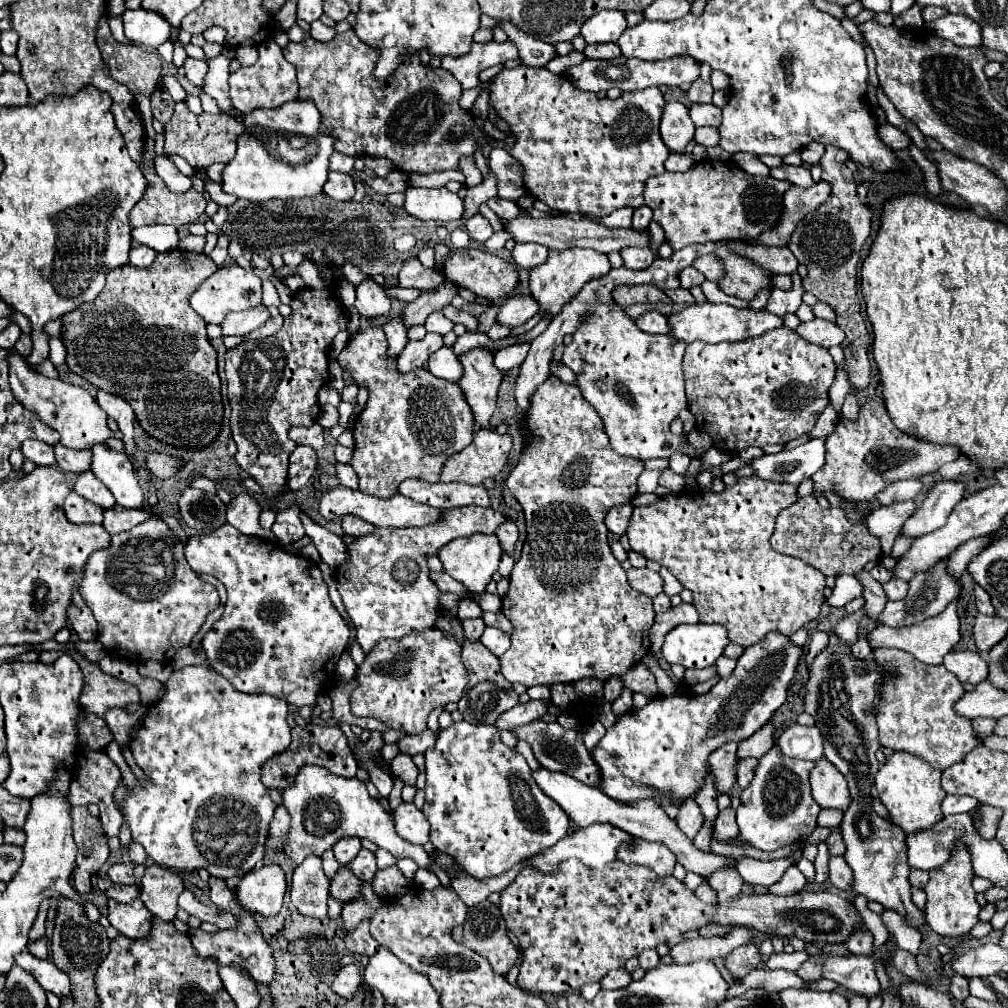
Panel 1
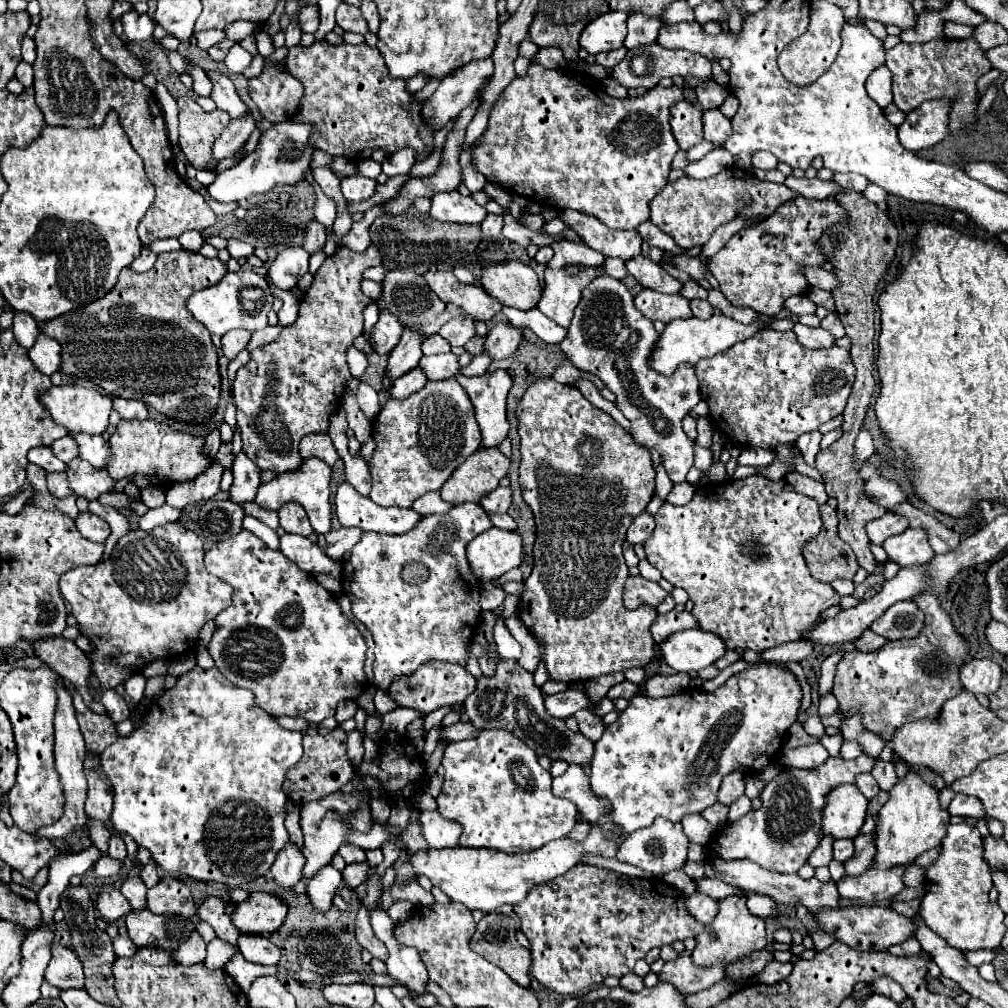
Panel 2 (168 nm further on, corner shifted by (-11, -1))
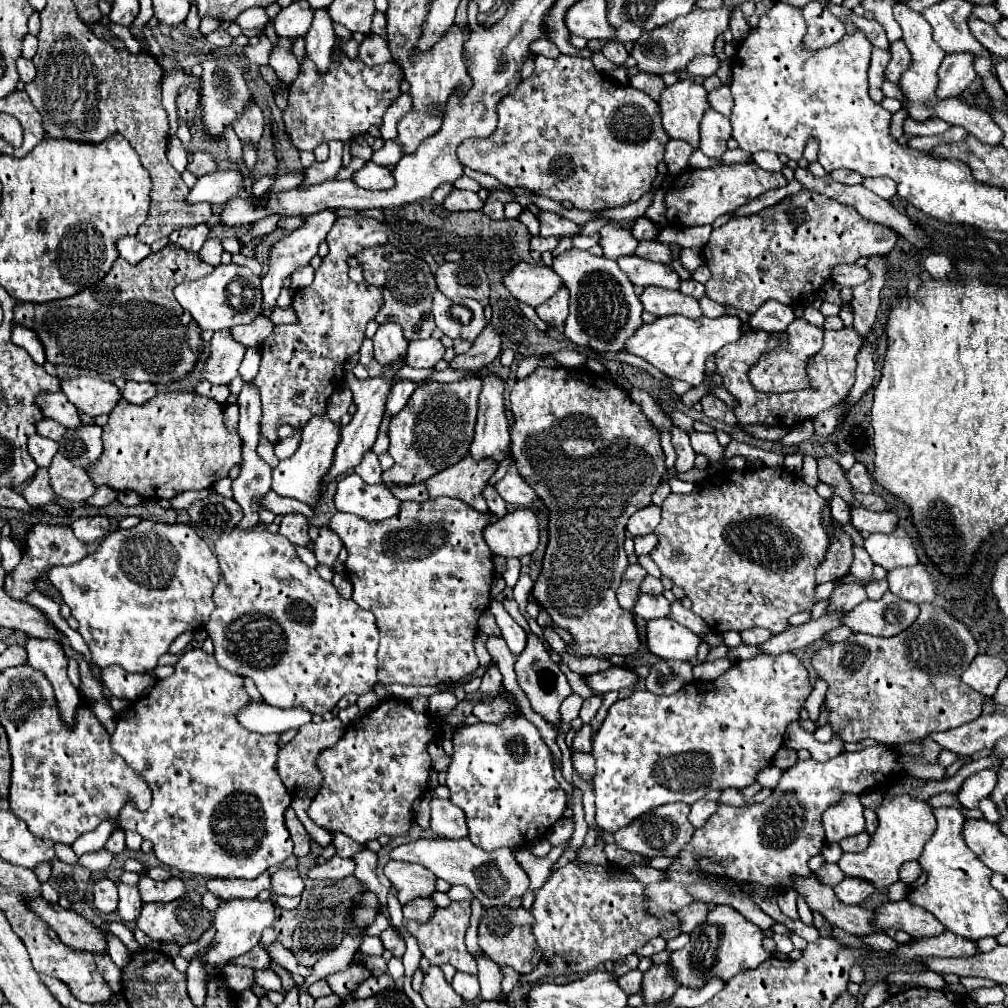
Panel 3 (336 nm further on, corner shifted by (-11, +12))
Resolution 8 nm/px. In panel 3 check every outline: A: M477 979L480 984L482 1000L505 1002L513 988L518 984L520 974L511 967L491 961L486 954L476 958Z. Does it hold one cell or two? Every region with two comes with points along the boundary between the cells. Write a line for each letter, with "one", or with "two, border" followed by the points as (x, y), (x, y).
A: two, border (500, 965), (499, 968), (502, 975), (500, 983), (501, 993), (497, 999)

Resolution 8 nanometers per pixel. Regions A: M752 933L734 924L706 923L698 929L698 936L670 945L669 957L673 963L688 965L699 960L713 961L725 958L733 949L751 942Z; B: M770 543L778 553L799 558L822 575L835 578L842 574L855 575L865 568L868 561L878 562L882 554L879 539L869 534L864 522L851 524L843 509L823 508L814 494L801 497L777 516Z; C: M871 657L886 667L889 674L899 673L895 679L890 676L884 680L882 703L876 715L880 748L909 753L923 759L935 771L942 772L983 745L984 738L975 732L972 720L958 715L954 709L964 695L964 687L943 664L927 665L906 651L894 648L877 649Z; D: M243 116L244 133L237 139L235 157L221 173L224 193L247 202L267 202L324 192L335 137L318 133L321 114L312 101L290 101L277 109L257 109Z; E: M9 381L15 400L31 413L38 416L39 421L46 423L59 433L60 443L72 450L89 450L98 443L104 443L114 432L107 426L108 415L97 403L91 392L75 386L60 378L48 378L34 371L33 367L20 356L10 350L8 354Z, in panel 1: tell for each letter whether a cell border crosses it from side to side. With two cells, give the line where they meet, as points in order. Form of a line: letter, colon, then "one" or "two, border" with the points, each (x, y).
A: two, border (734, 927), (724, 935), (698, 936)
B: one
C: one
D: one
E: one

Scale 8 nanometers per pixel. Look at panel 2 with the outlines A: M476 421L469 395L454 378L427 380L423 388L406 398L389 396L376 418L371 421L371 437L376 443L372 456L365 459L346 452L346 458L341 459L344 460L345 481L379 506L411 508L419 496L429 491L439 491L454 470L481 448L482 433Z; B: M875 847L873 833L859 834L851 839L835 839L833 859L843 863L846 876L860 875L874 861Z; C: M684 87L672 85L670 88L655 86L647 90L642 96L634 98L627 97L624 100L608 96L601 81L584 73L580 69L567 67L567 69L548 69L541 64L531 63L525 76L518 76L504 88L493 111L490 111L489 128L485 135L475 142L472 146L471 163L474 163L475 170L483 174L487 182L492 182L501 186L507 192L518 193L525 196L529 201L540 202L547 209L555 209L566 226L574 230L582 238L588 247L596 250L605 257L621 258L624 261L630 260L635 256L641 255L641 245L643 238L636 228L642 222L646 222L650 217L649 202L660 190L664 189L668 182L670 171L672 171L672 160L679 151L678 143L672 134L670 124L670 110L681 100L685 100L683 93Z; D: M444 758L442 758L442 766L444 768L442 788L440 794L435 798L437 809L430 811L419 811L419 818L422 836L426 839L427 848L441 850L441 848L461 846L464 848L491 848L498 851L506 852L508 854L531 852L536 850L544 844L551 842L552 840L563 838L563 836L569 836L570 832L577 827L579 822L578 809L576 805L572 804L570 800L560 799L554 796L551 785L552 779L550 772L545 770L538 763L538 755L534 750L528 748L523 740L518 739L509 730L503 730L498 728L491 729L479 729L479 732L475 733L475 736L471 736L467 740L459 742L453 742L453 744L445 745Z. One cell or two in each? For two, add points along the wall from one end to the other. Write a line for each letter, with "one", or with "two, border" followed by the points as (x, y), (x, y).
A: two, border (367, 459), (370, 477), (369, 495)
B: two, border (853, 839), (854, 851), (849, 858), (842, 862)
C: two, border (558, 212), (564, 208), (577, 209), (598, 217), (610, 227), (635, 228)
D: two, border (436, 810), (444, 817), (455, 821), (461, 827), (458, 837), (459, 844)

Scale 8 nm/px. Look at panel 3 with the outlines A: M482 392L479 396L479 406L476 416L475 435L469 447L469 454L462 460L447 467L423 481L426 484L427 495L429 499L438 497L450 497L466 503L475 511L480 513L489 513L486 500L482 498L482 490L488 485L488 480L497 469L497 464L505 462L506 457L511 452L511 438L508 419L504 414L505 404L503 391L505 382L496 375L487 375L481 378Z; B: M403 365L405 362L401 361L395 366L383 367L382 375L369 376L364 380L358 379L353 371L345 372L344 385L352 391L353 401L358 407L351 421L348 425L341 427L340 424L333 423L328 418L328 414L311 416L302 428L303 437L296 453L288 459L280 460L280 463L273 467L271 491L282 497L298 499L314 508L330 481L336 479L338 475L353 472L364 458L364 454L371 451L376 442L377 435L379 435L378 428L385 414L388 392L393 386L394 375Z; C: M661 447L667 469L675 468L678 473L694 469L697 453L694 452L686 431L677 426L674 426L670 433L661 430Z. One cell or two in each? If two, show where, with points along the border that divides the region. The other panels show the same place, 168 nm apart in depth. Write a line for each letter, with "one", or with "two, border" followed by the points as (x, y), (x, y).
A: two, border (469, 453), (476, 460), (490, 458), (497, 463)
B: two, border (341, 427), (340, 438), (335, 446), (333, 458), (319, 483), (321, 492)
C: two, border (671, 432), (673, 450), (675, 467)

